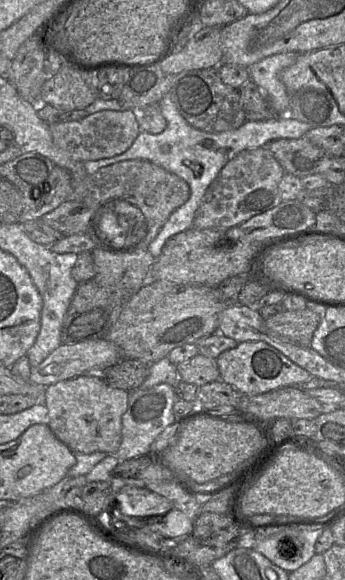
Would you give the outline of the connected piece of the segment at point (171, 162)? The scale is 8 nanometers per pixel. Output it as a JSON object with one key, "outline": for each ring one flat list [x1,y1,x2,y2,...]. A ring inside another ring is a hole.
{"outline":[[171,93,165,94,159,102,159,110,167,121,166,129,160,134,151,134,141,130,131,147,124,153,105,159,84,162,89,175,100,168,126,160,147,160,185,180,190,187,189,199,177,208,163,225,155,239,149,244,148,251,158,258,167,241,180,232,193,227,197,209,208,187,217,178,222,168,240,152,267,146,278,139,298,139,312,128,309,124,289,115,264,121,246,121,241,127,219,133,209,133,190,125,176,108],[168,146,169,151,163,152,162,147]]}

